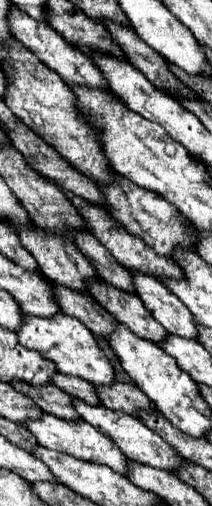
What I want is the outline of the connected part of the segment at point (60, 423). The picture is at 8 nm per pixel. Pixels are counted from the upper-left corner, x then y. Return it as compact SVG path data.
M43 413L43 417L39 417L39 419L27 419L25 421L25 429L31 431L31 435L37 439L37 443L47 447L47 449L67 453L67 455L71 455L75 459L107 465L113 471L123 473L123 475L127 473L127 457L121 453L121 449L117 449L117 445L109 437L99 433L87 421L65 421L65 419L49 415L49 413Z

